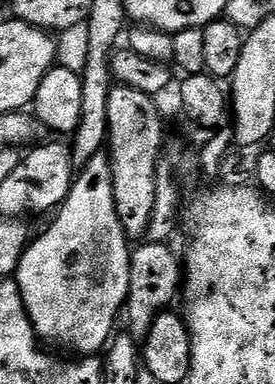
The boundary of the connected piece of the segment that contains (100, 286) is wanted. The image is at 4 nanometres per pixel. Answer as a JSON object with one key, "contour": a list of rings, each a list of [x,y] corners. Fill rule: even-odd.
{"contour":[[[110,153],[93,155],[76,173],[75,183],[69,196],[54,215],[55,223],[28,245],[19,262],[17,281],[23,294],[27,314],[40,339],[48,338],[59,346],[76,350],[79,356],[95,356],[112,341],[116,333],[115,321],[121,318],[130,292],[130,268],[132,247],[127,247],[129,235],[123,230],[115,203],[113,186],[112,157]]]}

